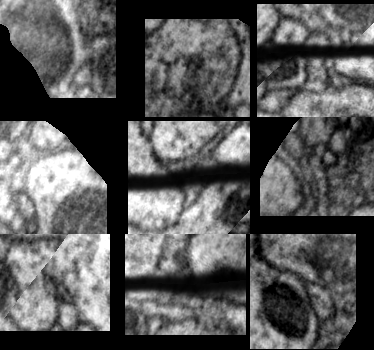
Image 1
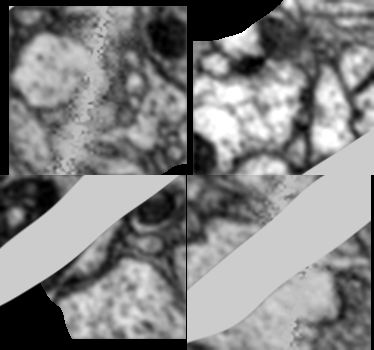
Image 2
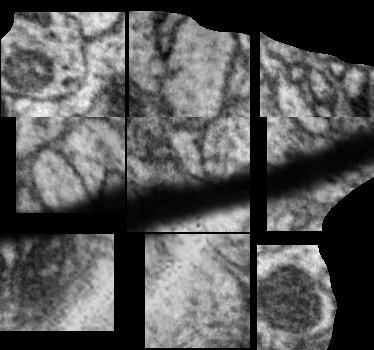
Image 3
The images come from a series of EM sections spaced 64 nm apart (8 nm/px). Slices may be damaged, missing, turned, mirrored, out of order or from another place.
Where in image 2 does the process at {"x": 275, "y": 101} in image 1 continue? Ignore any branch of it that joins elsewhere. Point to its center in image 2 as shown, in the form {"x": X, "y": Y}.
{"x": 297, "y": 151}

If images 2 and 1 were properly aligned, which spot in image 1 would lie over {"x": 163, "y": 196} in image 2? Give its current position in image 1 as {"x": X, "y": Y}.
{"x": 230, "y": 209}

